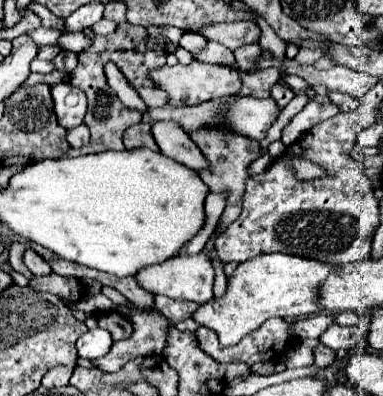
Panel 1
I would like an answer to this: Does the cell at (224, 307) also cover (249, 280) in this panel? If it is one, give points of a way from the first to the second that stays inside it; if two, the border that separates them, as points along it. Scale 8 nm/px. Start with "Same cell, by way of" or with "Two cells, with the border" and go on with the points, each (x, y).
Same cell, by way of (242, 275)

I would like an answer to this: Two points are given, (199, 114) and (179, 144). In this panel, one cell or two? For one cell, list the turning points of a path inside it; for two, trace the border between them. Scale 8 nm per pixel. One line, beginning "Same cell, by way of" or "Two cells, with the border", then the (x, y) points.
Two cells, with the border (152, 121), (175, 121), (176, 123), (179, 123), (180, 127), (182, 127), (182, 129), (185, 129), (189, 134)

